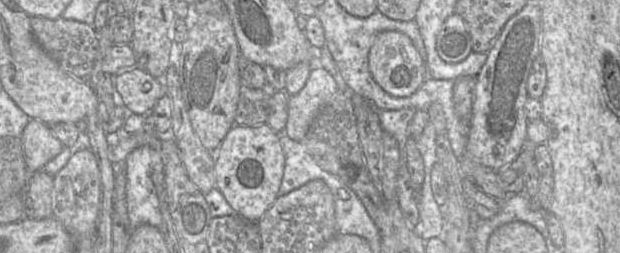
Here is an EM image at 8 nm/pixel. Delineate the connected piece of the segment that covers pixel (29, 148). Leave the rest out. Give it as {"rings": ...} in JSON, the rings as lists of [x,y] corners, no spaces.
{"rings":[[[30,119],[20,136],[24,161],[32,174],[57,156],[63,144],[55,137],[50,126],[37,119]]]}

